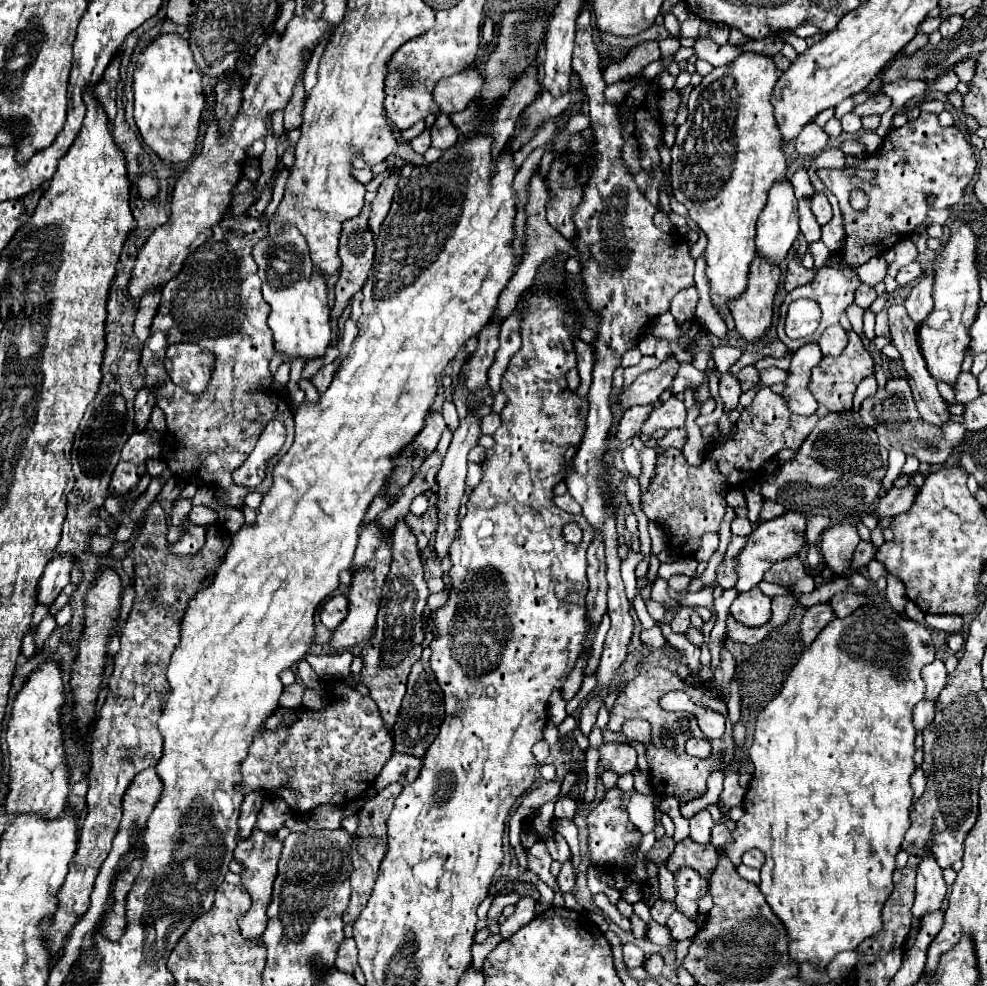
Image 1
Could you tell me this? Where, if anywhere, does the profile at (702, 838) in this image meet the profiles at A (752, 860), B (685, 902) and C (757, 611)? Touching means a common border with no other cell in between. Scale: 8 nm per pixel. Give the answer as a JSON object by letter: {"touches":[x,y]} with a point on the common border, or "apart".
{"A":"apart","B":"apart","C":"apart"}

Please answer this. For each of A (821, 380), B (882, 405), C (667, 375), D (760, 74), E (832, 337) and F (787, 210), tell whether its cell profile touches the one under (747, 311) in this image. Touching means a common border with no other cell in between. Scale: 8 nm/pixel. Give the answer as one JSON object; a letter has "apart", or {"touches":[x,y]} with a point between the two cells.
{"A":"apart","B":"apart","C":"apart","D":{"touches":[747,281]},"E":"apart","F":{"touches":[767,260]}}

